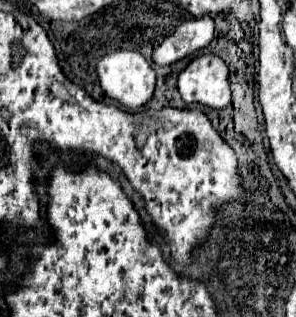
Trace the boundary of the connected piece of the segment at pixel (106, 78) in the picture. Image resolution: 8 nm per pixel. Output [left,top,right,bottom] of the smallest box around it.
[98,50,156,110]

